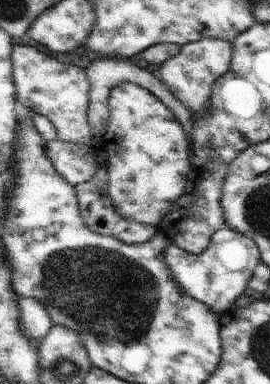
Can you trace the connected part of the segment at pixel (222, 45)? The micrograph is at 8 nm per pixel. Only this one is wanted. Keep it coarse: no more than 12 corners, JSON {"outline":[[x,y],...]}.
{"outline":[[201,39],[160,66],[167,90],[195,115],[210,110],[232,44]]}

